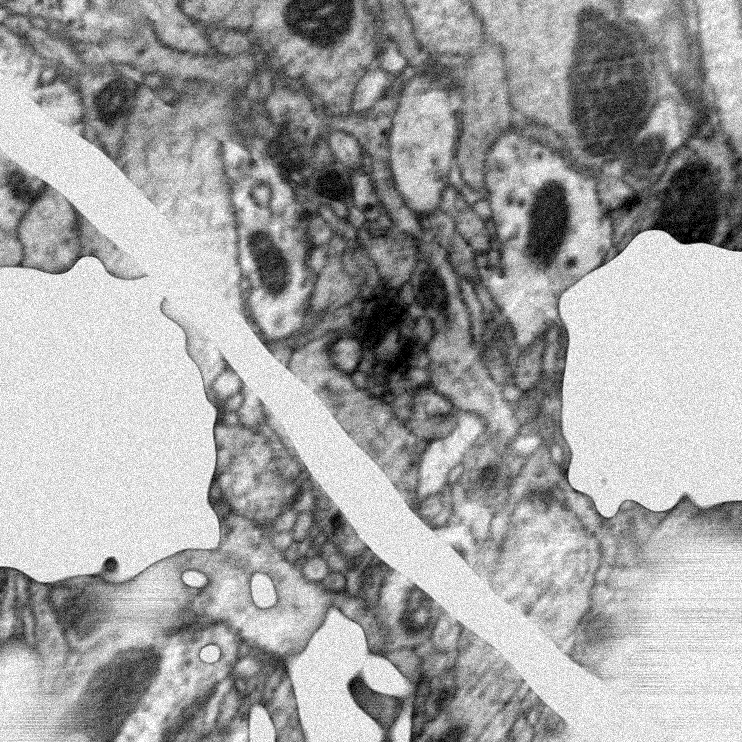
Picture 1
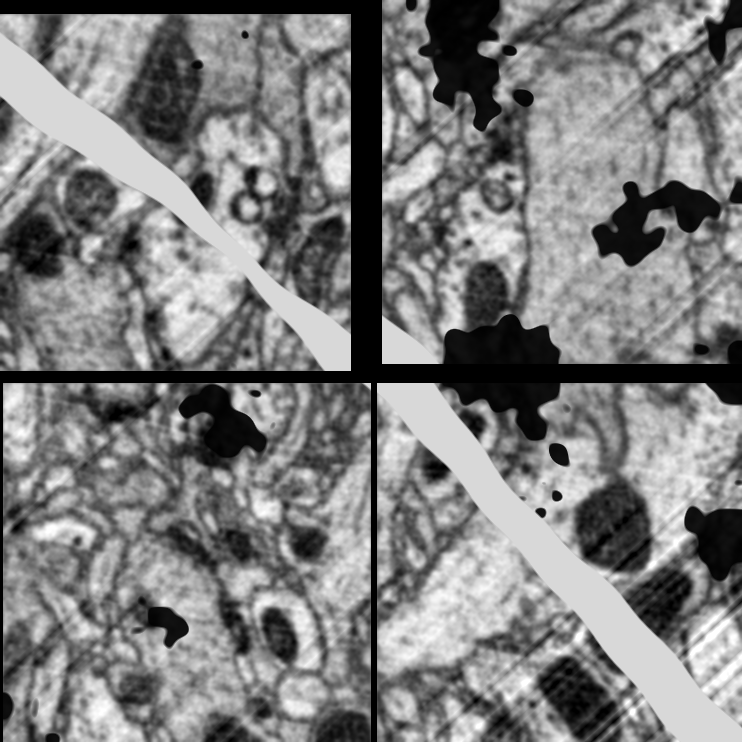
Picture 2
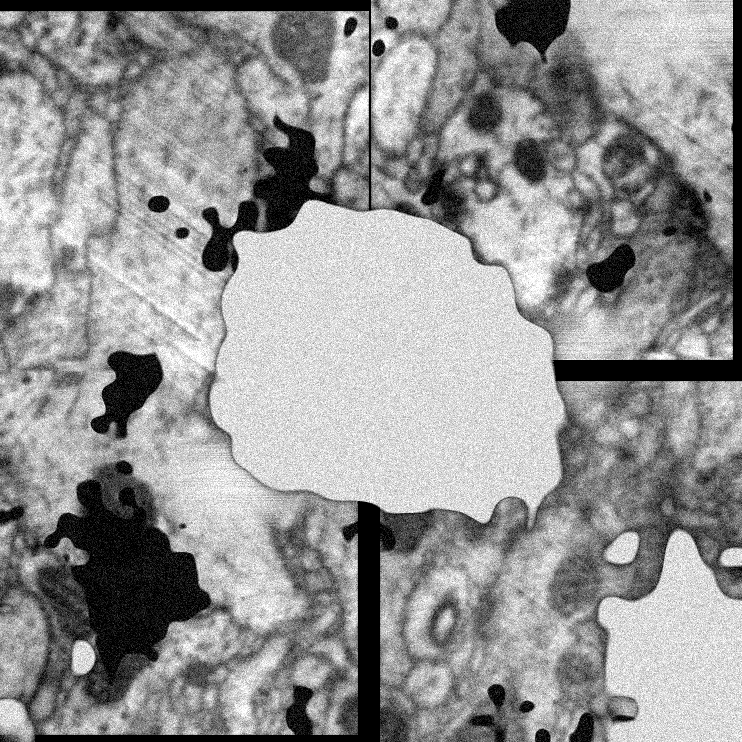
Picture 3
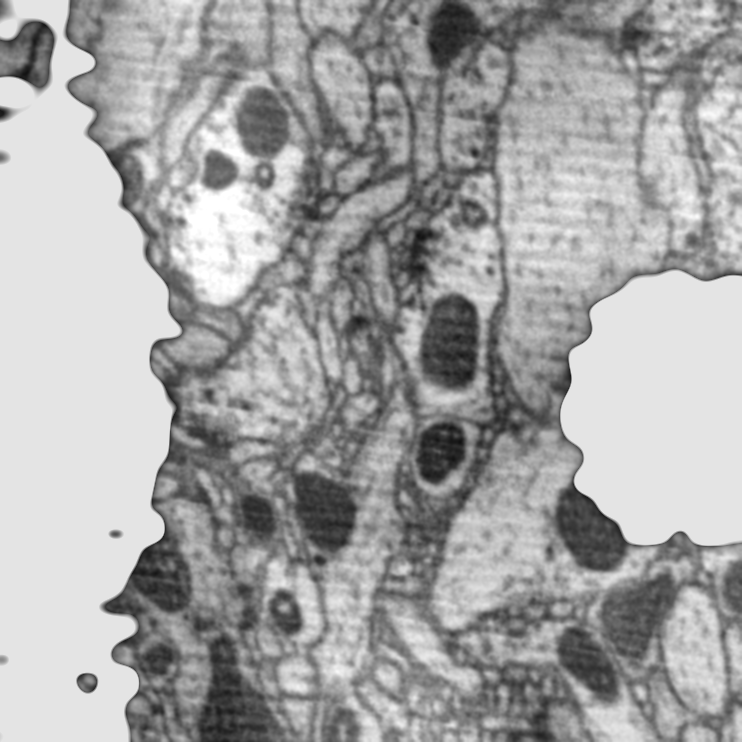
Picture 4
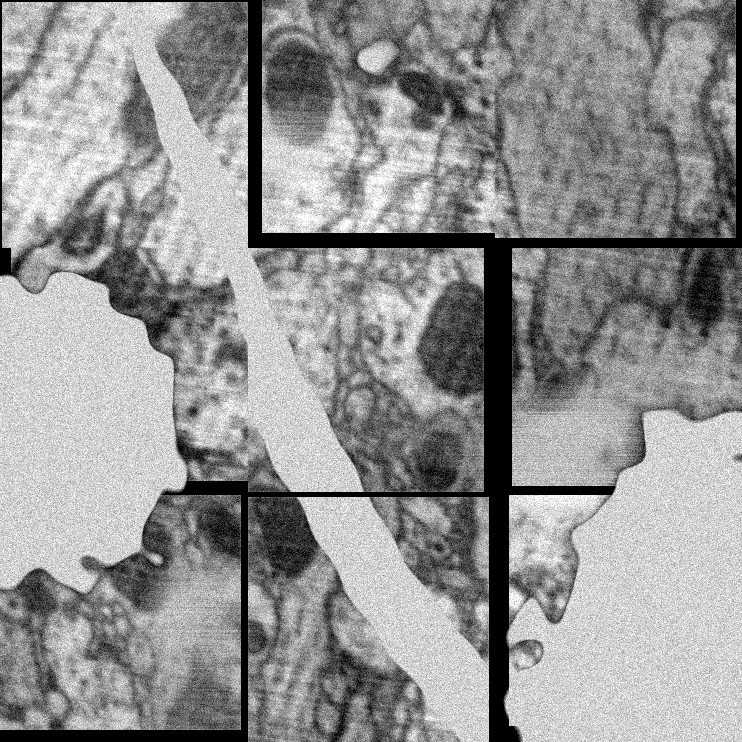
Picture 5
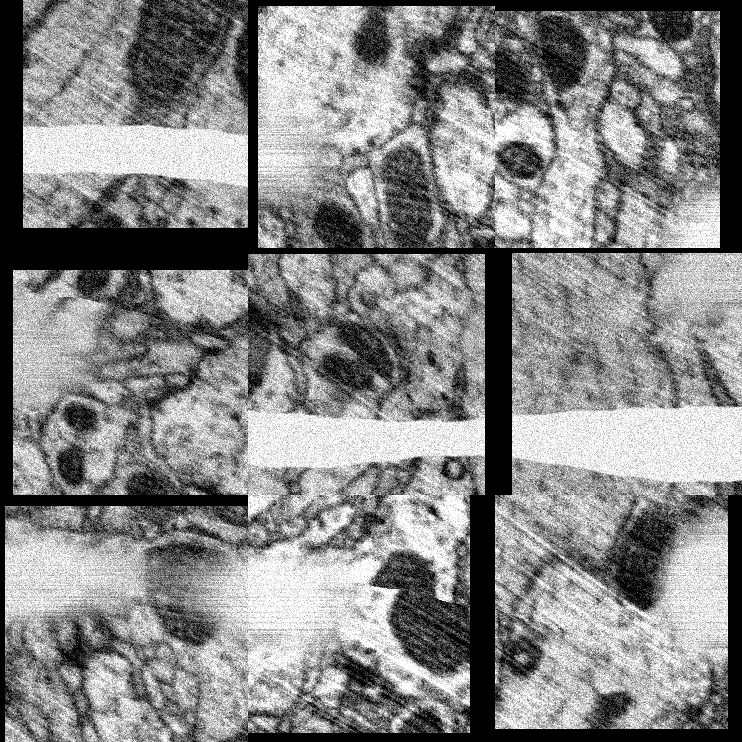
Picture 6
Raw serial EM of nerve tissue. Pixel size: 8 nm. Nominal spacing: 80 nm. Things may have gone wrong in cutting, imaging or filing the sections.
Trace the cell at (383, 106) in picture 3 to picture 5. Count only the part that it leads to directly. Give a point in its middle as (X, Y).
(368, 22)

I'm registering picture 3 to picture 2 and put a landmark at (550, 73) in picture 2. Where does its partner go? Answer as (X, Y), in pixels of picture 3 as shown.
(220, 96)

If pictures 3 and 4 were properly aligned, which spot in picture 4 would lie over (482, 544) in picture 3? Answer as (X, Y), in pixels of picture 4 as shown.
(251, 534)

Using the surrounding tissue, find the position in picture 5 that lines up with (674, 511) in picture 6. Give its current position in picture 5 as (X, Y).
(711, 226)

